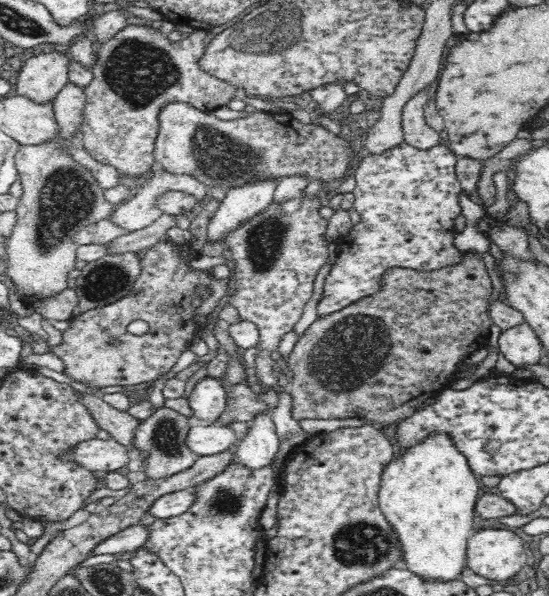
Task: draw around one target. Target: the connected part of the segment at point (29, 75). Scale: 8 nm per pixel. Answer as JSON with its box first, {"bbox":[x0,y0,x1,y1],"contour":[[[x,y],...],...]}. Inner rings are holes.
{"bbox":[16,49,70,104],"contour":[[[61,49],[37,56],[25,55],[22,64],[16,82],[18,96],[26,96],[37,104],[50,104],[69,84],[70,62]]]}

